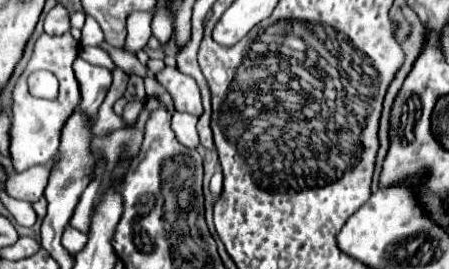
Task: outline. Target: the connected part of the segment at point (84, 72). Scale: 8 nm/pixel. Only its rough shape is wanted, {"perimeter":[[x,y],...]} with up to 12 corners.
{"perimeter":[[80,57],[74,73],[80,109],[94,117],[112,85],[106,67]]}

